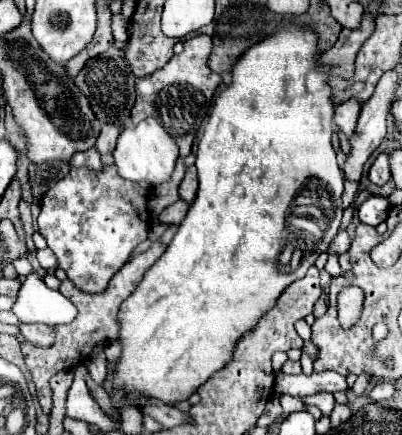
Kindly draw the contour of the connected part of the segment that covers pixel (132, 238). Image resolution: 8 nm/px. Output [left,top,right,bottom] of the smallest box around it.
[38,166,152,294]

